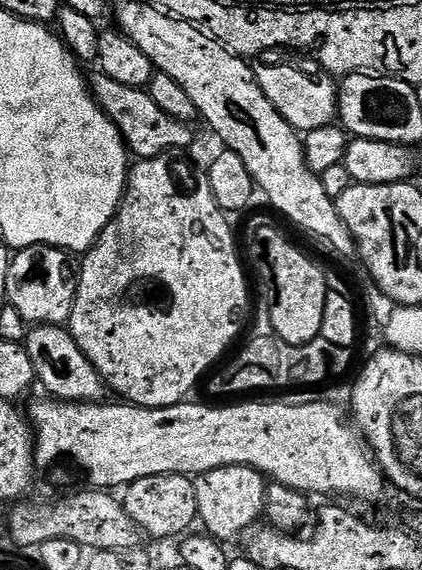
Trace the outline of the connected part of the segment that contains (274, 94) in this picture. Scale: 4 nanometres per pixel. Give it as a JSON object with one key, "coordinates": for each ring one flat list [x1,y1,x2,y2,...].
{"coordinates":[[267,59,256,60,253,65,257,83,261,91,265,91,269,103,273,103,273,107,277,107,280,115,294,129,299,130,300,134,305,135,317,127,325,127,336,120,339,112,339,90,336,78,332,74,320,71,314,64,282,65,279,61,263,60]]}

